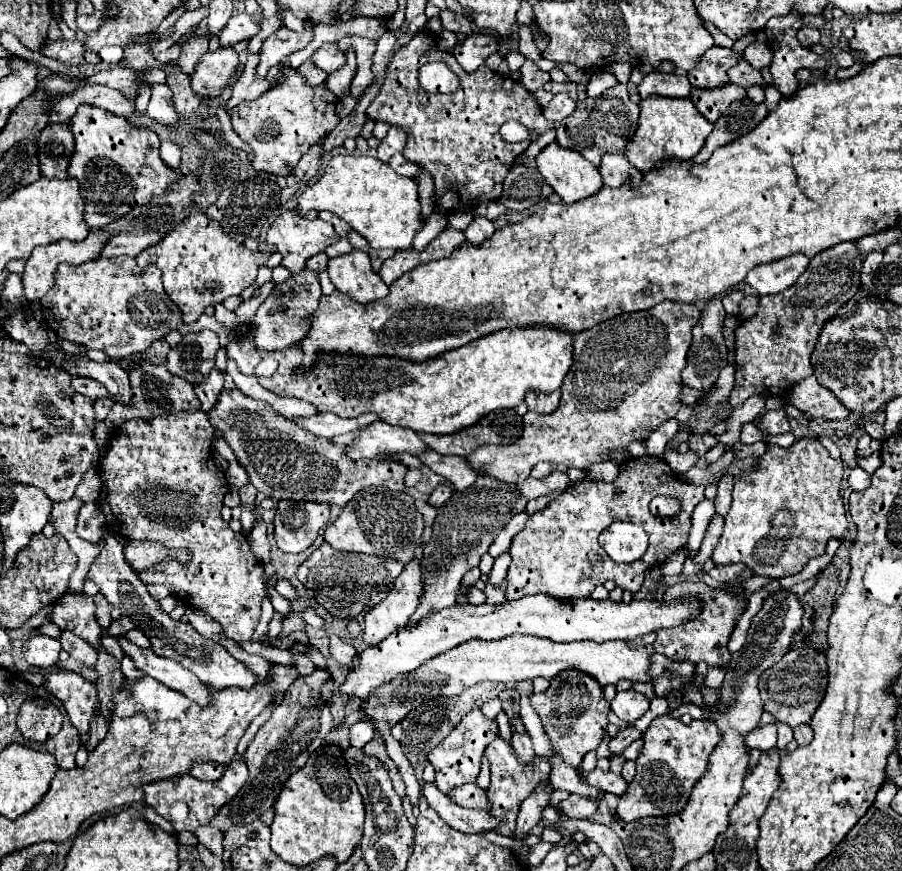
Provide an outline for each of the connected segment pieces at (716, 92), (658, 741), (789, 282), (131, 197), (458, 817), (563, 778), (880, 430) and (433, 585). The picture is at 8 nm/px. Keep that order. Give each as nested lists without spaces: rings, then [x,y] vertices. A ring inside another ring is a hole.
[[[725,84],[717,88],[693,88],[691,90],[691,102],[695,108],[707,118],[717,120],[733,100],[739,100],[745,96],[745,90],[735,84]]]
[[[659,716],[643,734],[643,742],[645,746],[635,760],[637,774],[617,806],[617,814],[625,822],[643,816],[667,816],[683,810],[695,782],[705,772],[715,742],[719,742],[719,730],[709,720],[691,720],[691,724],[681,724],[677,718]]]
[[[795,254],[781,258],[779,262],[769,262],[755,266],[751,274],[747,274],[745,282],[755,288],[757,294],[779,294],[793,286],[797,278],[805,272],[809,266],[809,256],[805,254]]]
[[[81,104],[69,122],[69,130],[73,132],[75,138],[75,152],[71,156],[67,174],[71,178],[77,178],[81,184],[81,198],[85,200],[85,222],[89,224],[91,230],[99,230],[107,226],[109,222],[127,214],[135,204],[141,206],[151,202],[155,196],[163,196],[183,176],[179,170],[165,166],[165,162],[161,160],[157,134],[151,128],[133,126],[123,116],[115,116],[91,104]]]
[[[423,782],[421,794],[425,796],[427,804],[441,816],[441,820],[459,832],[481,834],[495,826],[495,818],[487,818],[485,810],[471,810],[451,802],[451,798],[447,798],[447,794],[443,794],[433,782]]]
[[[555,756],[553,758],[553,768],[551,768],[551,786],[557,790],[567,790],[567,792],[575,792],[575,794],[583,794],[587,798],[597,798],[597,790],[587,786],[585,782],[579,780],[577,770],[563,766],[563,762]]]
[[[874,420],[867,421],[864,425],[864,429],[872,439],[884,440],[886,437],[883,425]]]
[[[479,476],[477,482],[465,492],[455,490],[453,496],[443,506],[439,506],[439,514],[433,522],[433,536],[423,548],[423,556],[419,560],[425,588],[417,610],[407,622],[407,628],[413,628],[429,614],[457,602],[457,590],[463,574],[479,564],[481,556],[489,550],[499,530],[503,530],[507,520],[511,520],[519,510],[523,510],[525,504],[527,498],[515,490],[515,484],[499,482],[491,476]]]

